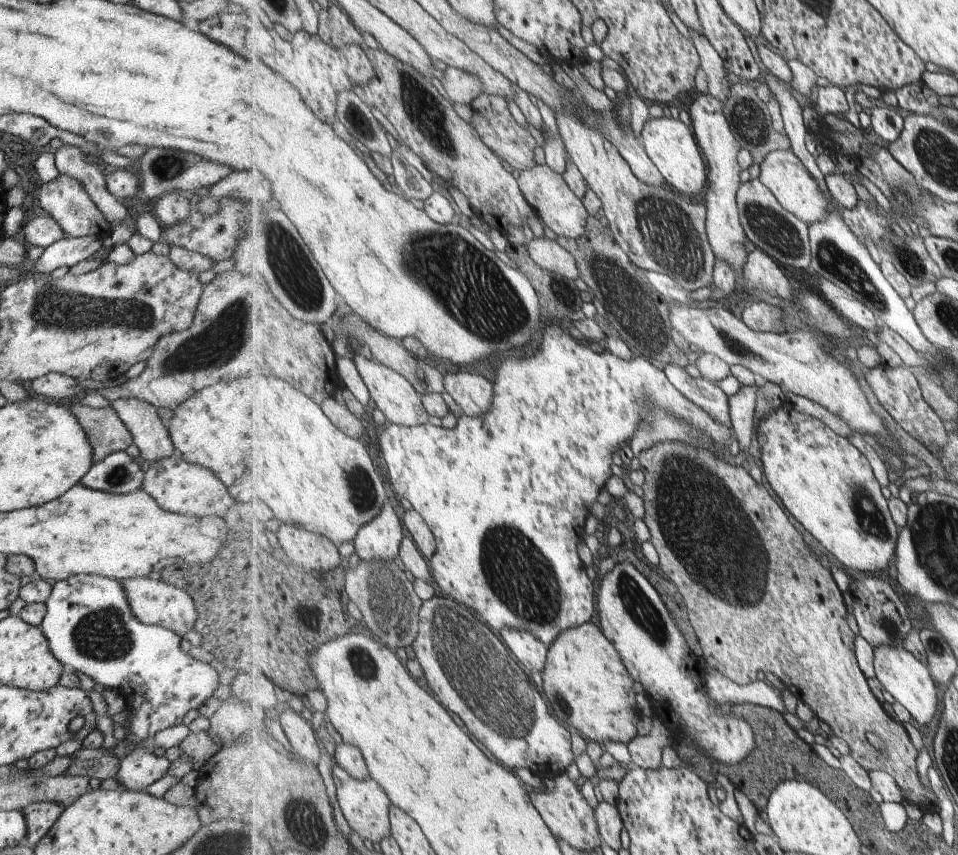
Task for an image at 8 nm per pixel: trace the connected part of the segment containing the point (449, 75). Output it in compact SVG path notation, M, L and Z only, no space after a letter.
M447 67L440 82L445 89L447 97L459 105L471 105L473 98L483 95L483 86L477 76L467 74L465 70Z

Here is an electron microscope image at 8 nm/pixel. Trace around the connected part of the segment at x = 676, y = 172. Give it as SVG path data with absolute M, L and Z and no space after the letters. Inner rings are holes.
M656 117L647 120L641 131L643 146L663 178L672 186L675 193L698 199L707 191L709 177L707 178L707 164L701 154L701 146L697 141L694 130L685 126L681 120L673 118Z

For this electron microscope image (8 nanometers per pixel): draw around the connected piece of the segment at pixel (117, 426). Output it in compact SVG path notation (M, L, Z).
M78 399L74 402L61 402L59 406L67 406L83 428L91 446L91 464L103 460L109 454L125 451L125 448L132 445L131 434L110 405L93 408L82 405Z

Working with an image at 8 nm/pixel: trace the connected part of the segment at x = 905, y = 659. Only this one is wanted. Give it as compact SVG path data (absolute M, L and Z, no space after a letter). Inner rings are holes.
M879 646L875 650L876 678L892 697L911 714L913 721L919 725L929 724L939 708L939 690L932 672L921 660L917 660L909 650L899 646Z

